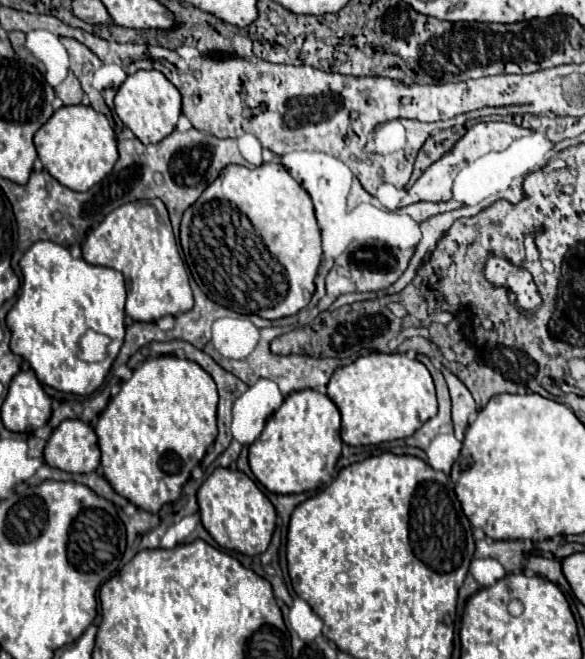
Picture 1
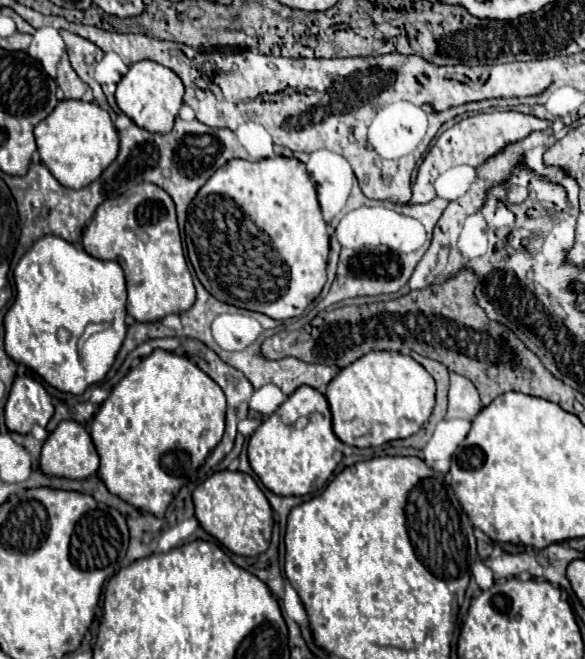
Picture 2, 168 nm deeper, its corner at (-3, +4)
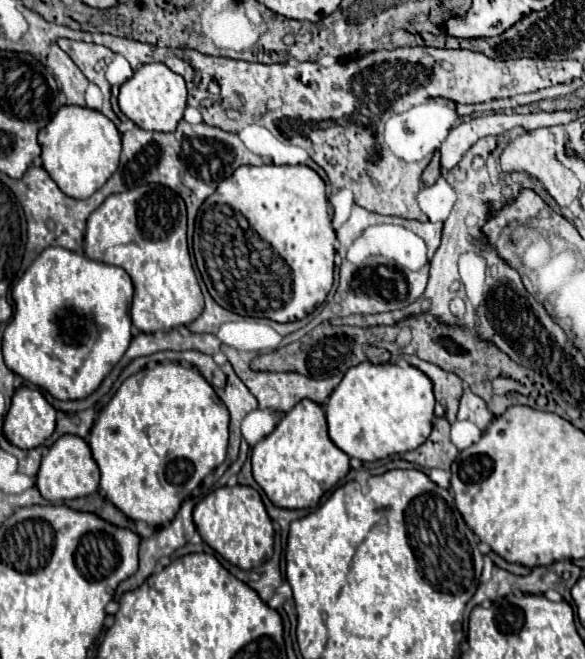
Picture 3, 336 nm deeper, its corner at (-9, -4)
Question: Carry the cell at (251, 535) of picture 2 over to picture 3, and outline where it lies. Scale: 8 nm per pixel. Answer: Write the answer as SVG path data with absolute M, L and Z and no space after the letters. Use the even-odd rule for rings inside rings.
M250 486L218 488L194 508L194 524L202 540L230 564L250 570L272 558L274 528L260 494Z

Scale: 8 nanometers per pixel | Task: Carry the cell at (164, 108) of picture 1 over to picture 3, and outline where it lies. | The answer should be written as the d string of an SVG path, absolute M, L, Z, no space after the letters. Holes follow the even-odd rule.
M162 62L144 64L142 68L134 70L134 76L126 80L126 84L120 86L118 102L120 102L120 110L142 130L174 132L186 108L186 84L182 76L172 72Z

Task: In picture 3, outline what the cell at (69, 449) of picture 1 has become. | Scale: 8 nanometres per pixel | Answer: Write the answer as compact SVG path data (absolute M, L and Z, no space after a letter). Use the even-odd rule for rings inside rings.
M62 436L54 442L54 446L48 450L48 454L42 458L42 466L36 474L36 488L40 490L42 498L50 502L58 500L72 500L72 498L84 498L98 490L100 484L100 472L92 458L92 452L88 444L78 436Z

